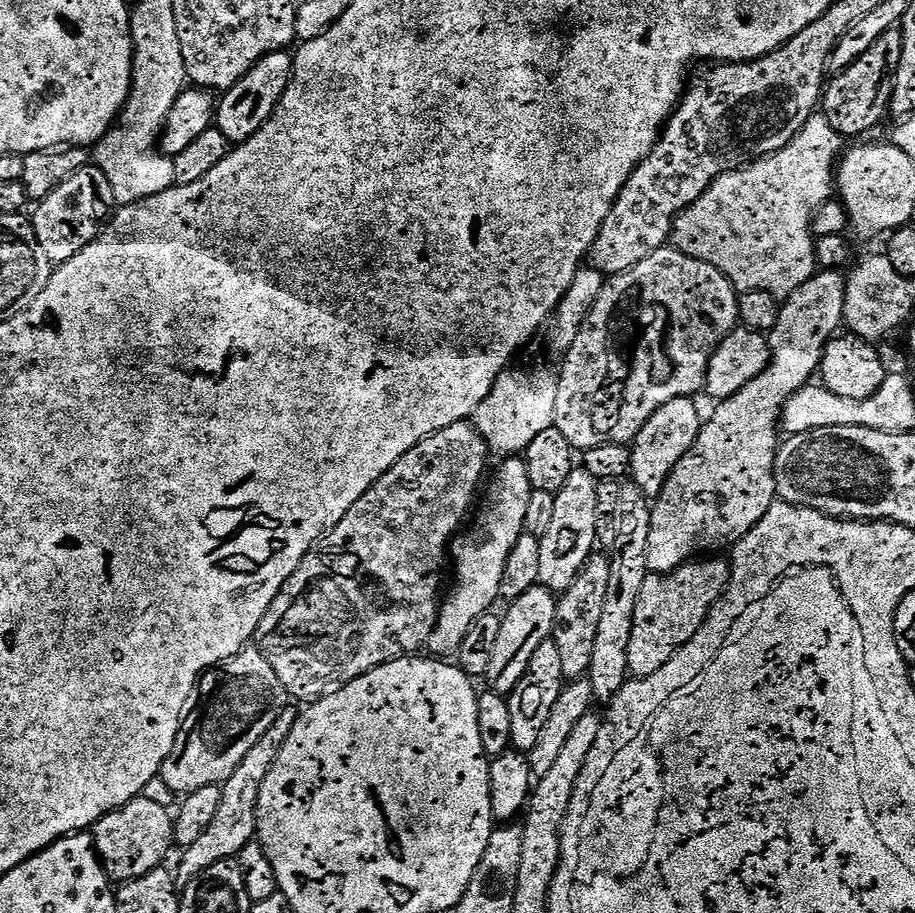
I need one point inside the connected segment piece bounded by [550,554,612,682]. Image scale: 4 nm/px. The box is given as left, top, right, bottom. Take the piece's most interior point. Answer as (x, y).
(579, 609)

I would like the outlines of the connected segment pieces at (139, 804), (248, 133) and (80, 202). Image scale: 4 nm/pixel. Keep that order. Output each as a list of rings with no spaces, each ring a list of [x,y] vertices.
[[[141,794],[126,806],[106,814],[91,829],[96,853],[108,879],[123,886],[131,880],[138,880],[161,867],[166,854],[174,847],[174,816],[156,800],[147,800]]]
[[[291,51],[275,52],[249,70],[235,86],[219,97],[214,117],[214,127],[226,134],[229,145],[244,144],[254,134],[258,134],[261,126],[270,119],[282,94],[286,94],[288,84],[292,81],[292,65],[294,56]]]
[[[85,170],[76,171],[70,179],[49,192],[48,197],[35,205],[36,213],[30,217],[38,246],[54,266],[70,262],[74,254],[81,252],[98,239],[102,231],[100,224],[100,192],[96,189],[97,177]]]

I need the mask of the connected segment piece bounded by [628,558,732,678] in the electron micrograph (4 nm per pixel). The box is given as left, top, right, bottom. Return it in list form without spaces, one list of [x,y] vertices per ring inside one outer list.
[[[696,558],[673,572],[650,574],[642,582],[642,594],[638,594],[638,606],[634,606],[634,630],[630,630],[628,670],[633,677],[658,674],[694,634],[706,622],[708,611],[728,589],[732,573],[729,561],[720,558]]]

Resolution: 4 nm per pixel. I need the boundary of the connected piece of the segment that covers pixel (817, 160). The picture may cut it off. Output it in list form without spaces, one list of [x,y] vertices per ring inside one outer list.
[[[824,115],[810,117],[804,129],[782,150],[763,160],[754,160],[736,172],[719,176],[704,191],[702,198],[698,198],[698,202],[676,217],[671,243],[677,252],[684,252],[687,256],[714,266],[736,287],[737,293],[768,292],[777,298],[791,296],[794,290],[817,275],[817,241],[812,231],[813,217],[824,203],[833,199],[834,173],[844,144],[845,137],[840,136],[834,126],[830,126]]]

